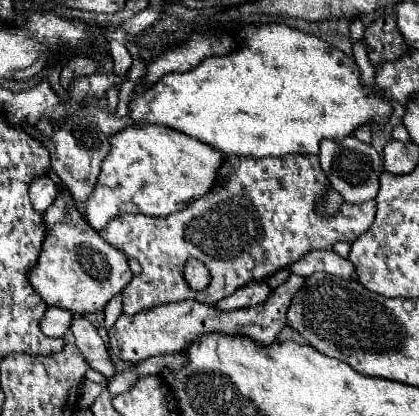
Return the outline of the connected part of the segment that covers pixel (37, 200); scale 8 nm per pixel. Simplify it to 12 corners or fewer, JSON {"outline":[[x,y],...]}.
{"outline":[[49,176],[29,184],[33,210],[45,212],[57,196],[57,184]]}

